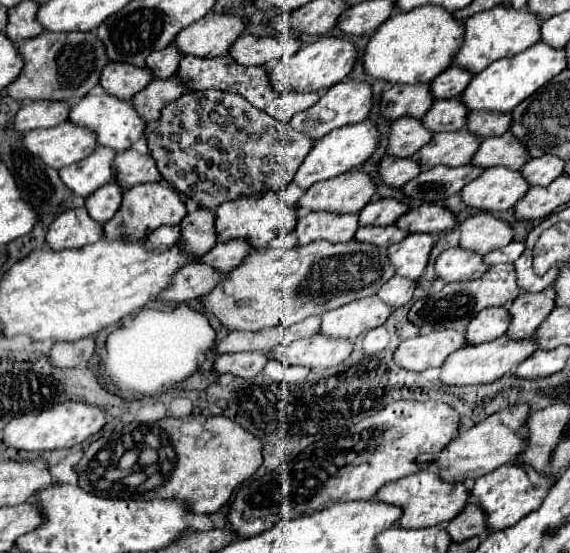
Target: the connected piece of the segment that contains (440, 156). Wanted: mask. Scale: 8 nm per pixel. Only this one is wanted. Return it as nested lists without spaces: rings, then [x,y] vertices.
[[[457,130],[457,132],[441,132],[433,134],[431,142],[419,148],[415,154],[417,162],[423,168],[433,168],[433,166],[461,166],[469,164],[471,154],[479,146],[479,138],[471,136],[467,130]]]

